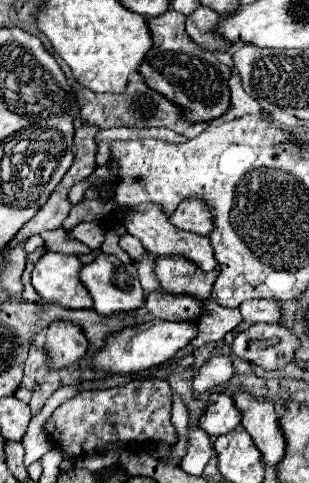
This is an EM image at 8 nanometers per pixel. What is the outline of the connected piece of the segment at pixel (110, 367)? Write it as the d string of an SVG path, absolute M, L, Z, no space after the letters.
M151 320L141 326L125 328L123 332L109 336L105 348L93 358L91 366L95 370L105 372L141 372L151 366L159 366L171 360L179 350L183 350L193 338L197 338L197 322L167 322L167 320Z

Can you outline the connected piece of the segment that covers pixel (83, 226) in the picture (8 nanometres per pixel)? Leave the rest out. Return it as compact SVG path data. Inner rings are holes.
M81 222L73 230L69 230L67 236L87 244L91 250L97 250L105 240L105 226L103 222Z

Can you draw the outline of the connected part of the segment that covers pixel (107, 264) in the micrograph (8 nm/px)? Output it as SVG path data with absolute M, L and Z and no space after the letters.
M101 254L95 262L85 264L81 268L81 282L85 284L85 288L93 296L95 312L99 312L101 316L111 316L111 314L117 314L117 312L131 312L131 310L137 310L145 304L145 292L139 284L135 266L123 264L115 256Z

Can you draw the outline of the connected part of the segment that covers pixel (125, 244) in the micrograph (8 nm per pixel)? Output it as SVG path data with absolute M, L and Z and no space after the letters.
M131 234L119 236L119 246L121 246L133 260L139 260L139 256L143 256L143 252L145 252L145 248L139 244L139 240L135 240L135 236L131 236Z

